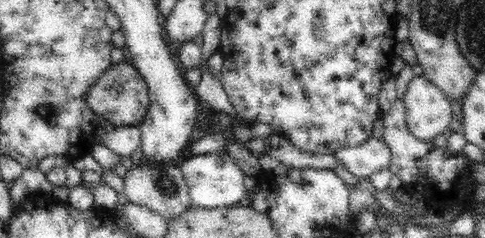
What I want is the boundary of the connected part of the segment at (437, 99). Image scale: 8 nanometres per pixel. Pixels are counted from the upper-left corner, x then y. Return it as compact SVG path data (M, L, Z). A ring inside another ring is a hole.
M414 76L408 84L404 98L401 100L405 106L405 116L409 132L418 141L433 141L434 138L447 130L452 119L452 105L446 95L437 85L434 85L428 78Z

